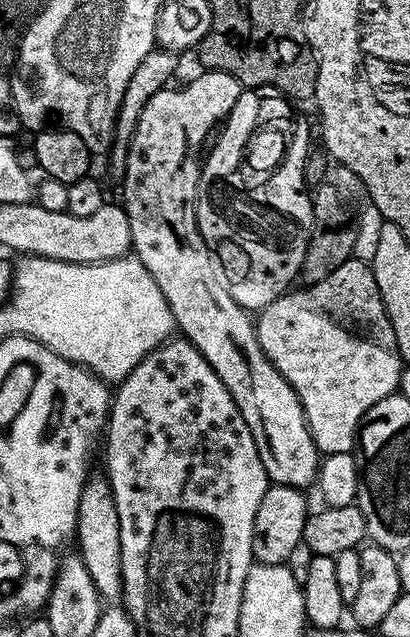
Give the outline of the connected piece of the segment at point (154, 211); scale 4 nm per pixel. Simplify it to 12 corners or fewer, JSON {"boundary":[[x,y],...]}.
{"boundary":[[239,80],[141,110],[121,203],[176,329],[225,382],[272,485],[321,453],[195,221]]}

